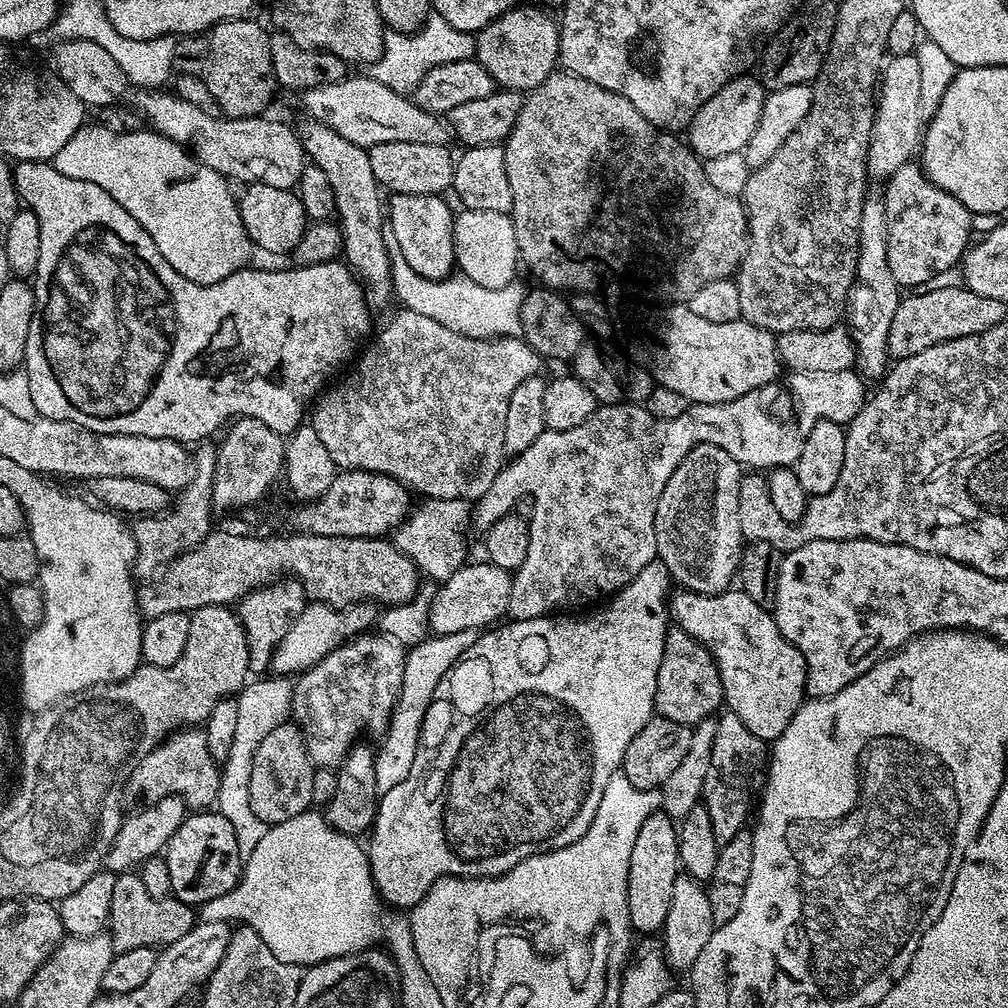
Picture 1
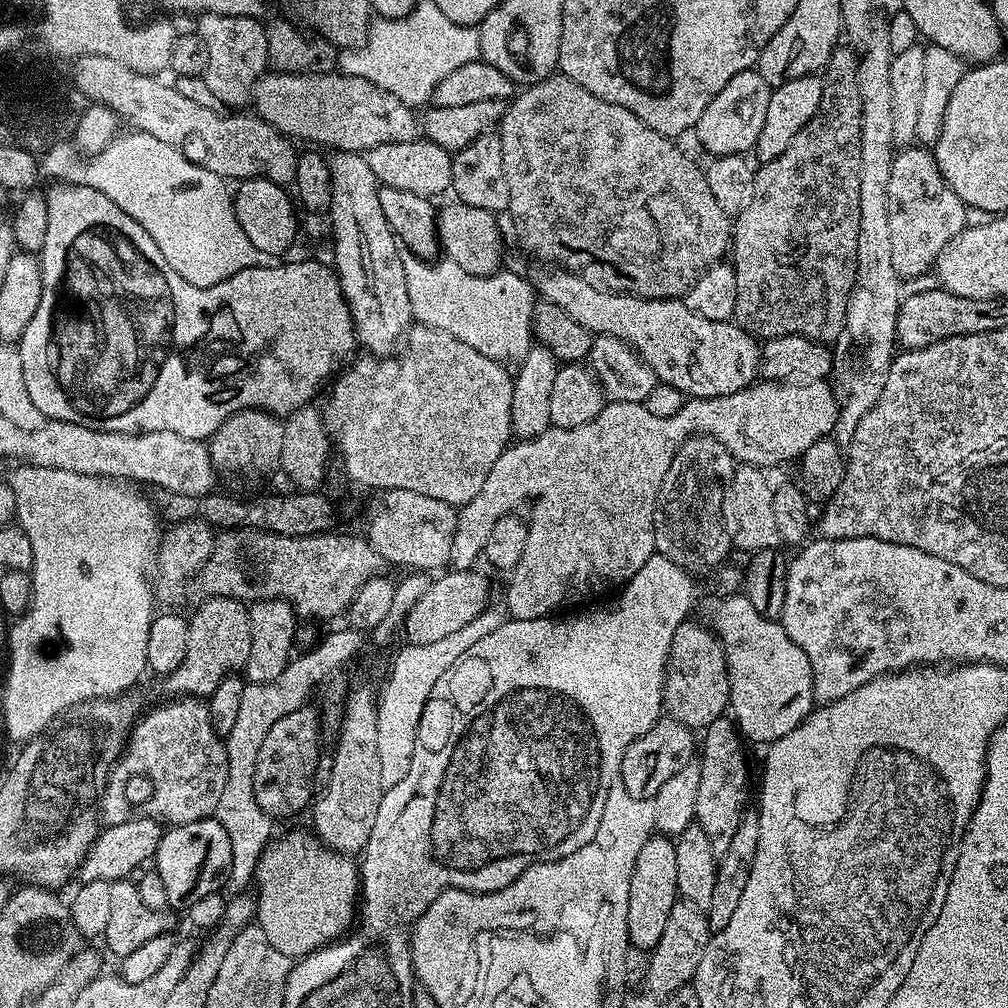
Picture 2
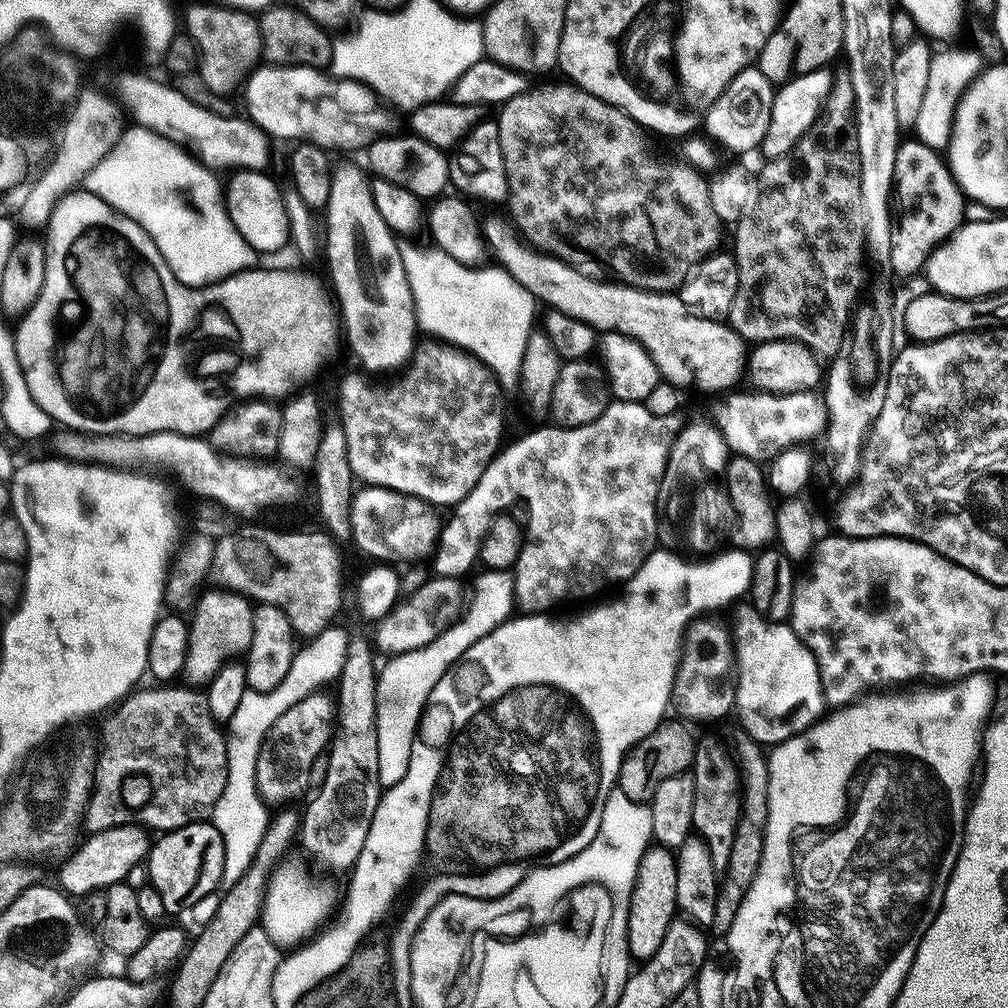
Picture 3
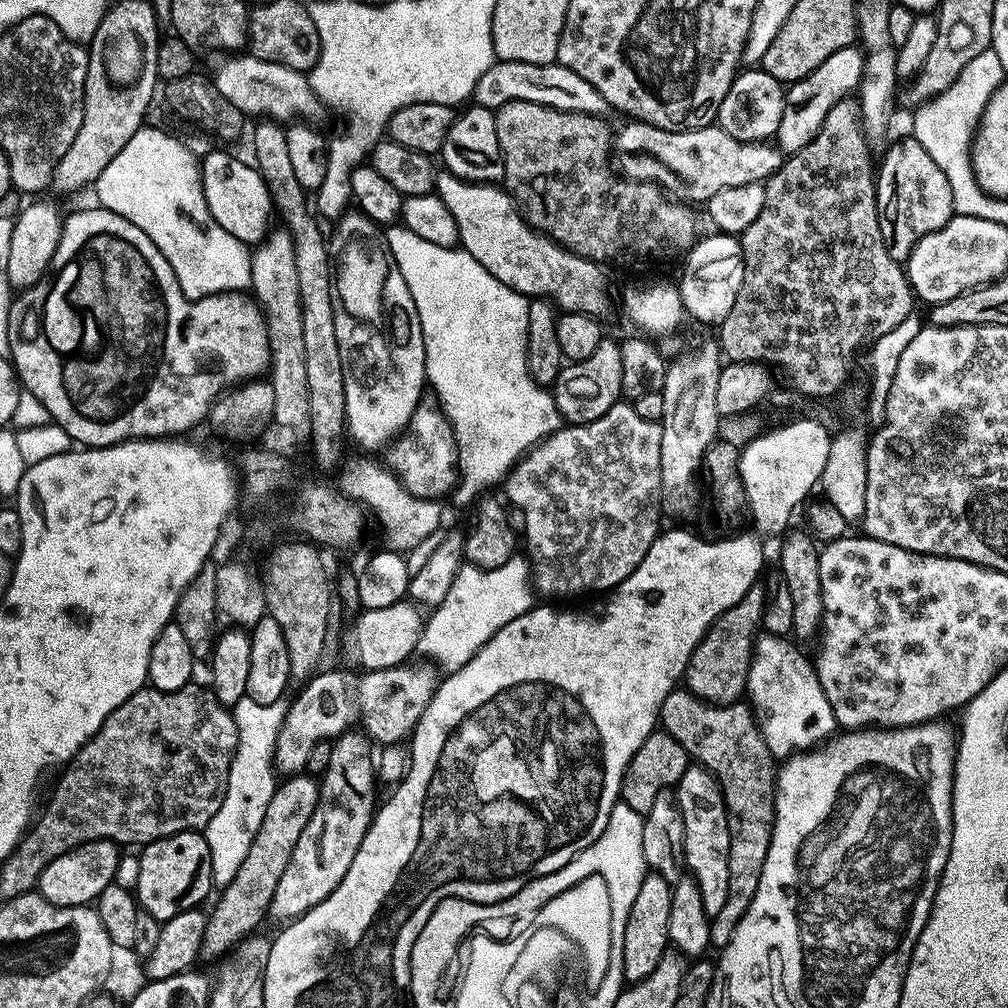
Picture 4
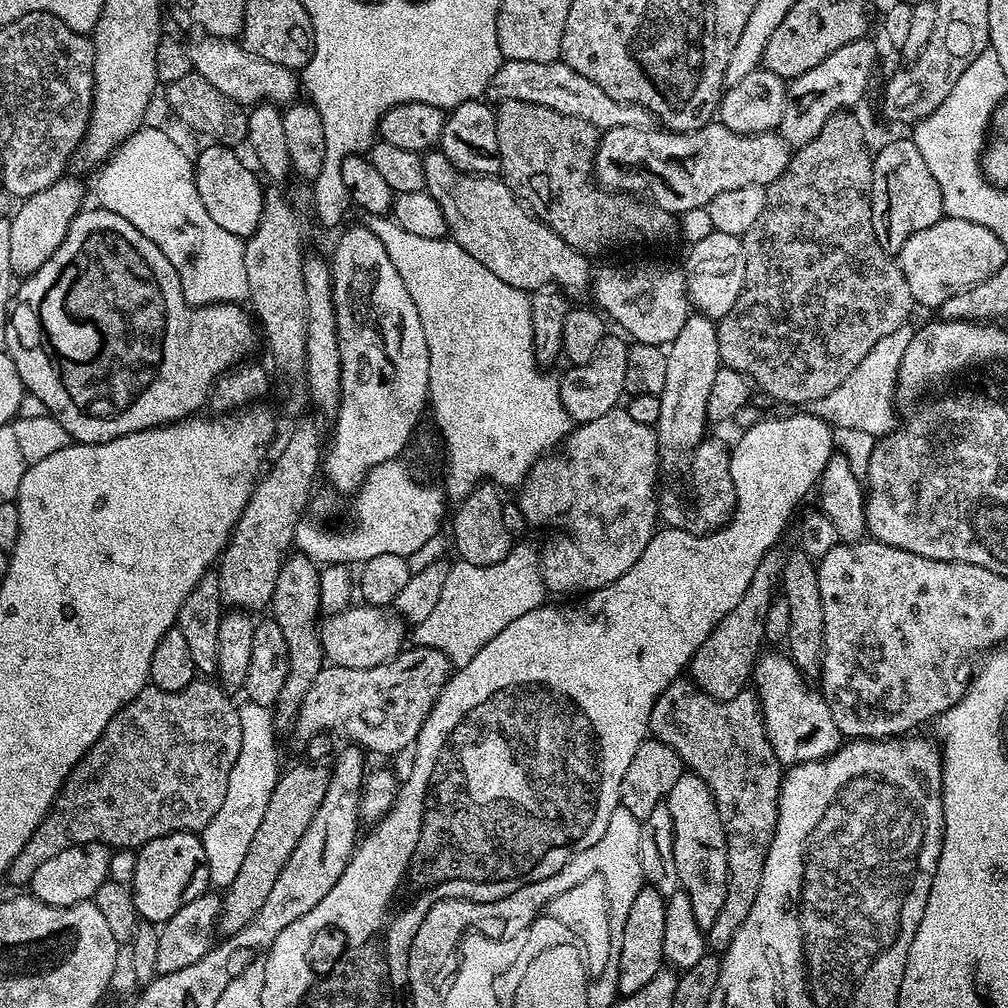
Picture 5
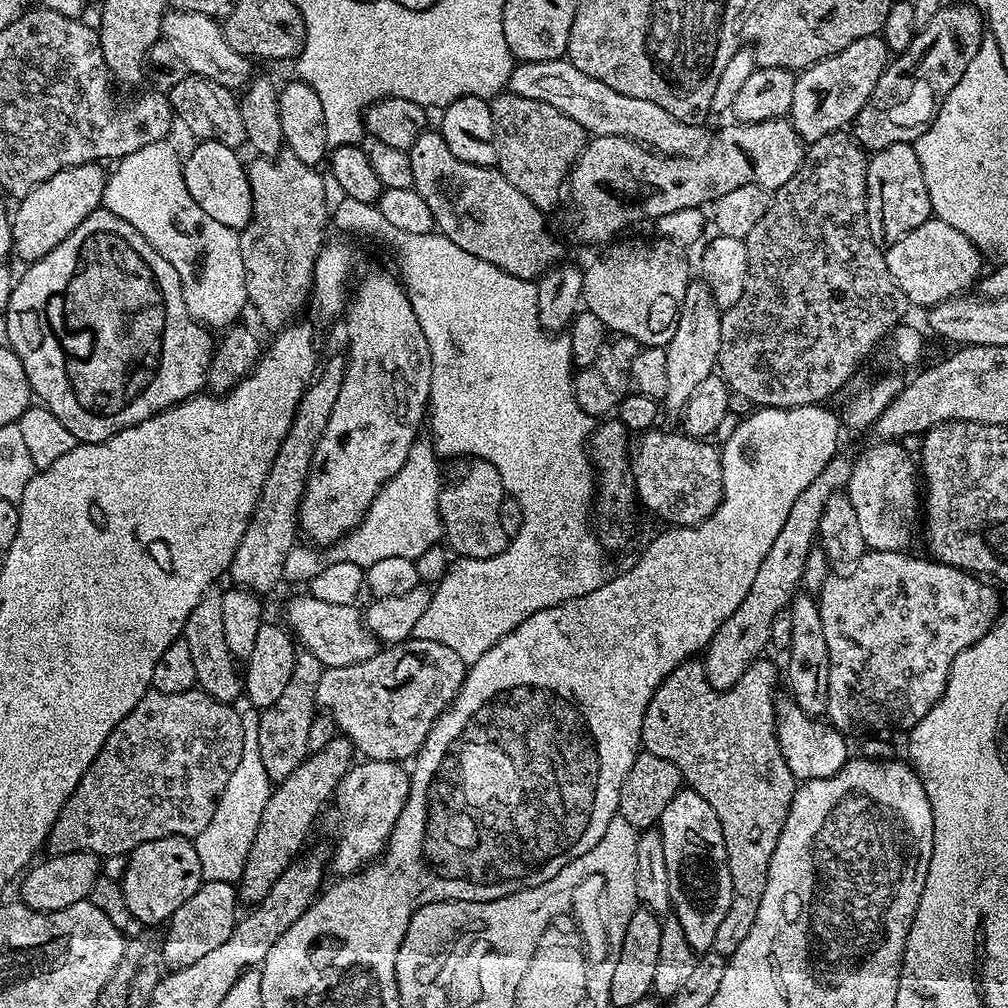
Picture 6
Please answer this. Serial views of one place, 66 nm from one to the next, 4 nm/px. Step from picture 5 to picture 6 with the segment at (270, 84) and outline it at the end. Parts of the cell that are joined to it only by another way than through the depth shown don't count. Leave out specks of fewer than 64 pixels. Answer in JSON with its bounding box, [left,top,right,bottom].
[160,10,253,90]

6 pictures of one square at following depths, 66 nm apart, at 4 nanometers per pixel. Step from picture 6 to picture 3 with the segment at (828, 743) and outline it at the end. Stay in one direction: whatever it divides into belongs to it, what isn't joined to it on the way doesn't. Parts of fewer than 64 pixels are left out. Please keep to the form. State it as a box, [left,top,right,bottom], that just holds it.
[733,610,825,746]

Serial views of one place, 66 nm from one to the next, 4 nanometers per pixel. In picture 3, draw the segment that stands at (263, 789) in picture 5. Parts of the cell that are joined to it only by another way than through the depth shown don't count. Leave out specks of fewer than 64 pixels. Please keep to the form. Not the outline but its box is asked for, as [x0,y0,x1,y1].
[210,624,348,889]

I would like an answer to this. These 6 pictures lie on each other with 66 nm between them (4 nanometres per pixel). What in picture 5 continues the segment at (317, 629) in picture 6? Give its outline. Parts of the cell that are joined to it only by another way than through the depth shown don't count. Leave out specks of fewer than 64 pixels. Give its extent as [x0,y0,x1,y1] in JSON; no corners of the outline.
[319,606,405,670]

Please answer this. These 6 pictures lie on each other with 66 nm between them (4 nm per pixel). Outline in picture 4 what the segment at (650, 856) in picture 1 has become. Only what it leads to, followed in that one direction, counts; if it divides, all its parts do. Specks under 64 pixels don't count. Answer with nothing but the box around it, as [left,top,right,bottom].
[622,871,673,984]

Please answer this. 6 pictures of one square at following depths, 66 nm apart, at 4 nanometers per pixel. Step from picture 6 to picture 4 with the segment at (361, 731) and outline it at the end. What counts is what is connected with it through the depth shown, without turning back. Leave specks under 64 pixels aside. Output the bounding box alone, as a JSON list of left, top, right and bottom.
[272,662,437,777]

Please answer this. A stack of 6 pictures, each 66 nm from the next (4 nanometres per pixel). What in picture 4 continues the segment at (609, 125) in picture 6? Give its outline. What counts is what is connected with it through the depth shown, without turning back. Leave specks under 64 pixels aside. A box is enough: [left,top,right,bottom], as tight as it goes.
[474,60,609,116]

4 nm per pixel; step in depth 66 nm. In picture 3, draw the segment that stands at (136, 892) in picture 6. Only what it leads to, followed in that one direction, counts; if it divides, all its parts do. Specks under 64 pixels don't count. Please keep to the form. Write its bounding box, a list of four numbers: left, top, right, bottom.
[147,822,223,913]

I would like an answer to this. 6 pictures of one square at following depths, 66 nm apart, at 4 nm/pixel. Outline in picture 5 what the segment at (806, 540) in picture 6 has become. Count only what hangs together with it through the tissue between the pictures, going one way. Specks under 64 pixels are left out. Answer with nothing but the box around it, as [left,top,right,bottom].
[690,546,786,700]

